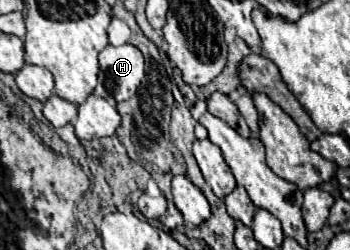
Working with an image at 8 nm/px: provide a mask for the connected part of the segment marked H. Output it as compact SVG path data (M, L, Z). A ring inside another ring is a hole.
M107 45L99 53L99 83L95 95L109 101L125 101L133 97L145 77L143 55L133 45Z

